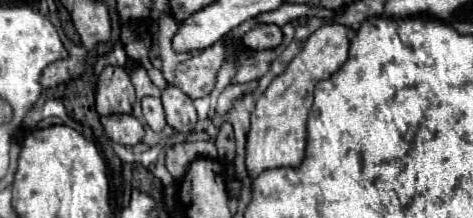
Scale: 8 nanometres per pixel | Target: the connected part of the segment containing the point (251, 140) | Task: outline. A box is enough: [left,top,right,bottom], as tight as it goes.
[245,23,349,179]

